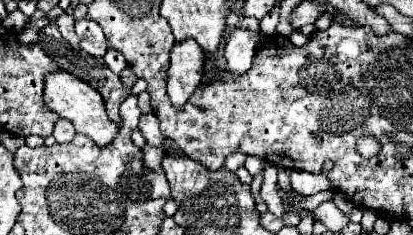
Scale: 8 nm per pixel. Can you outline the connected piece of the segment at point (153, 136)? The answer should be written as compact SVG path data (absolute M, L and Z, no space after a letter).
M152 112L142 114L140 124L138 124L138 130L144 134L144 138L146 138L146 142L148 142L150 146L160 146L160 148L166 146L166 138L162 136L162 132L160 132L160 128L158 128L158 118L156 118L156 114L152 114Z

